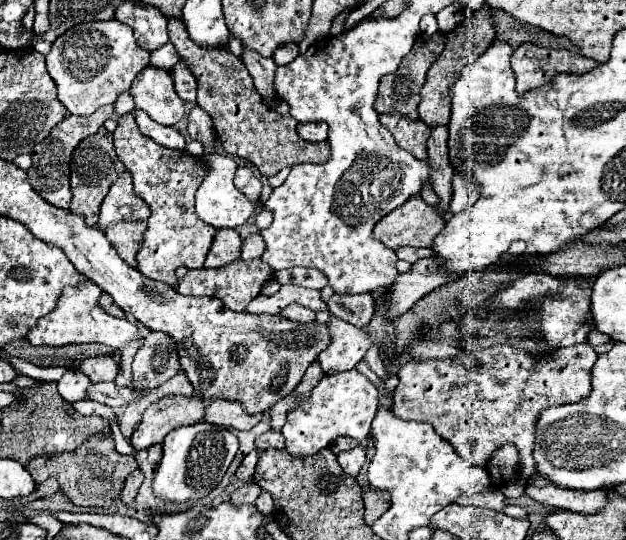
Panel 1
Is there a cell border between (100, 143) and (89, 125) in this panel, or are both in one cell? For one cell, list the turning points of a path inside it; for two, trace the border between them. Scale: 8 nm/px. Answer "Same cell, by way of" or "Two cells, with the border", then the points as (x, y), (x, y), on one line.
Two cells, with the border (69, 209), (73, 197), (70, 185), (70, 165), (74, 151), (77, 150), (78, 145), (82, 141), (96, 135), (104, 126)

